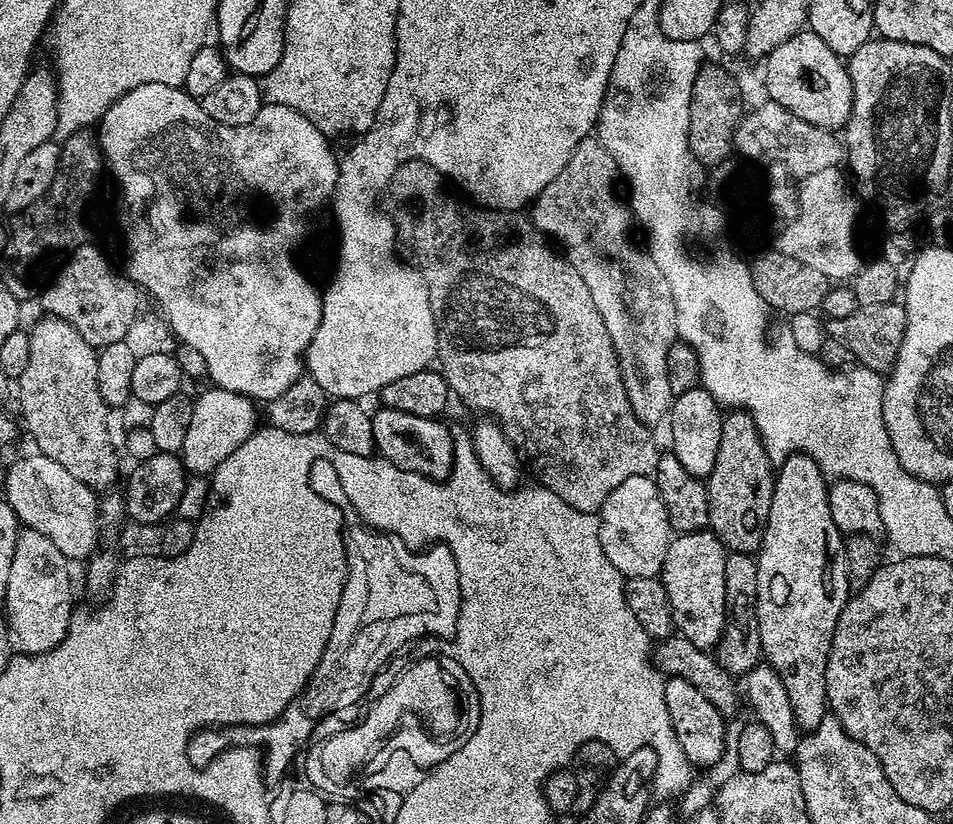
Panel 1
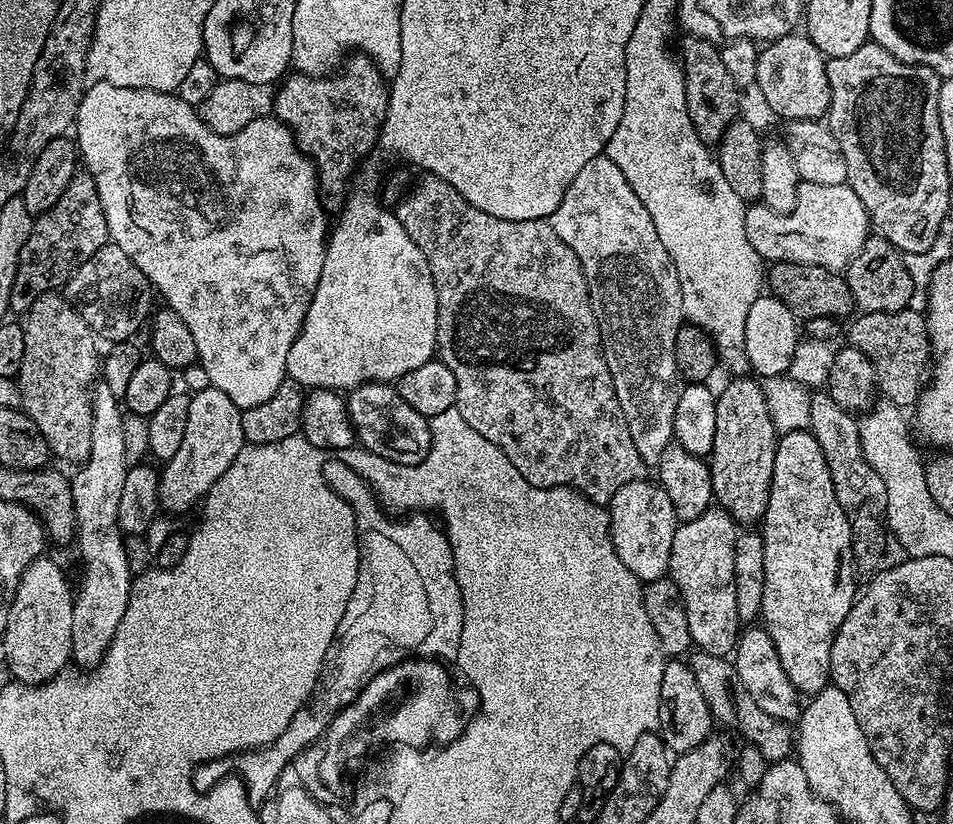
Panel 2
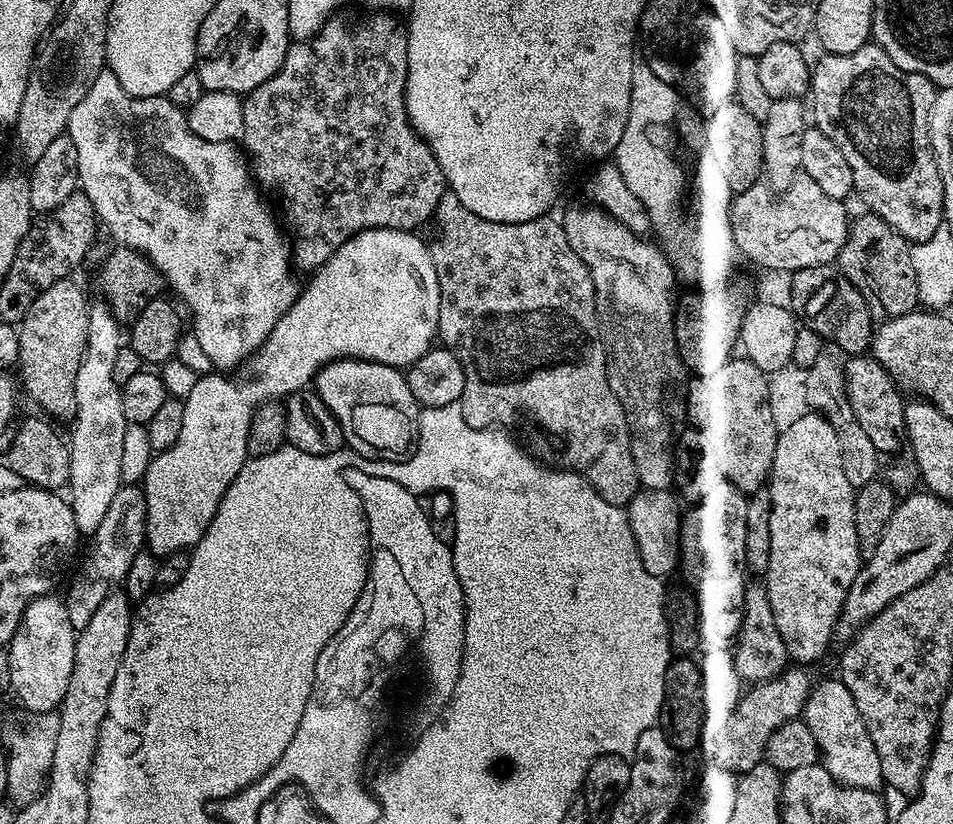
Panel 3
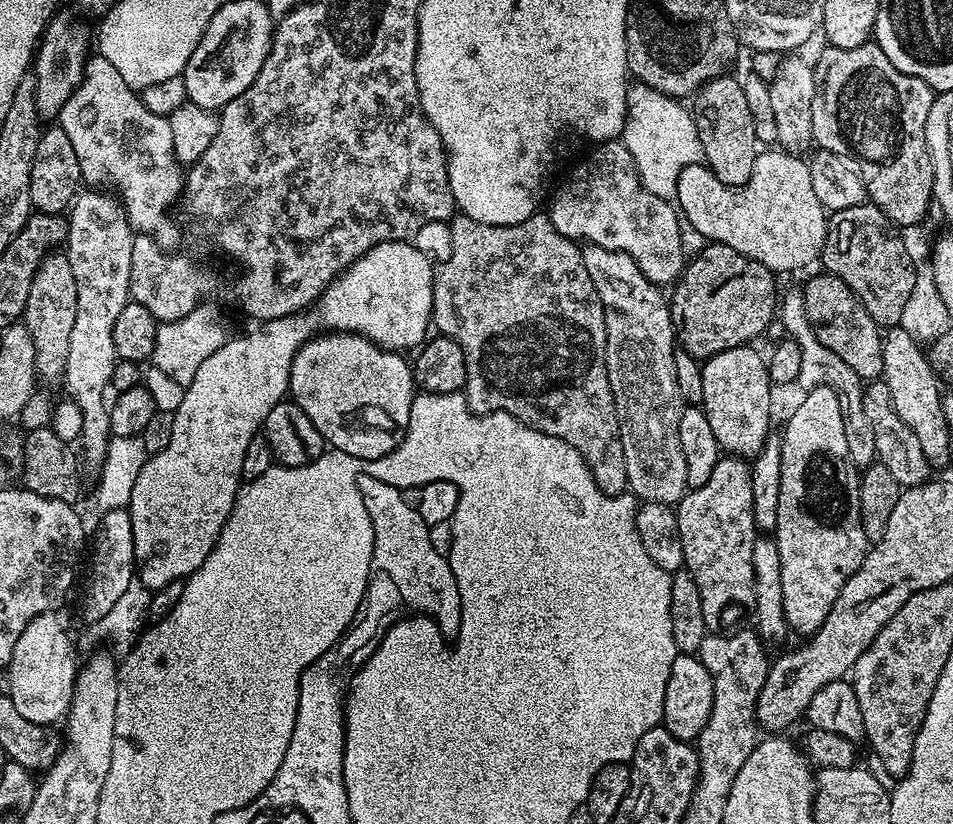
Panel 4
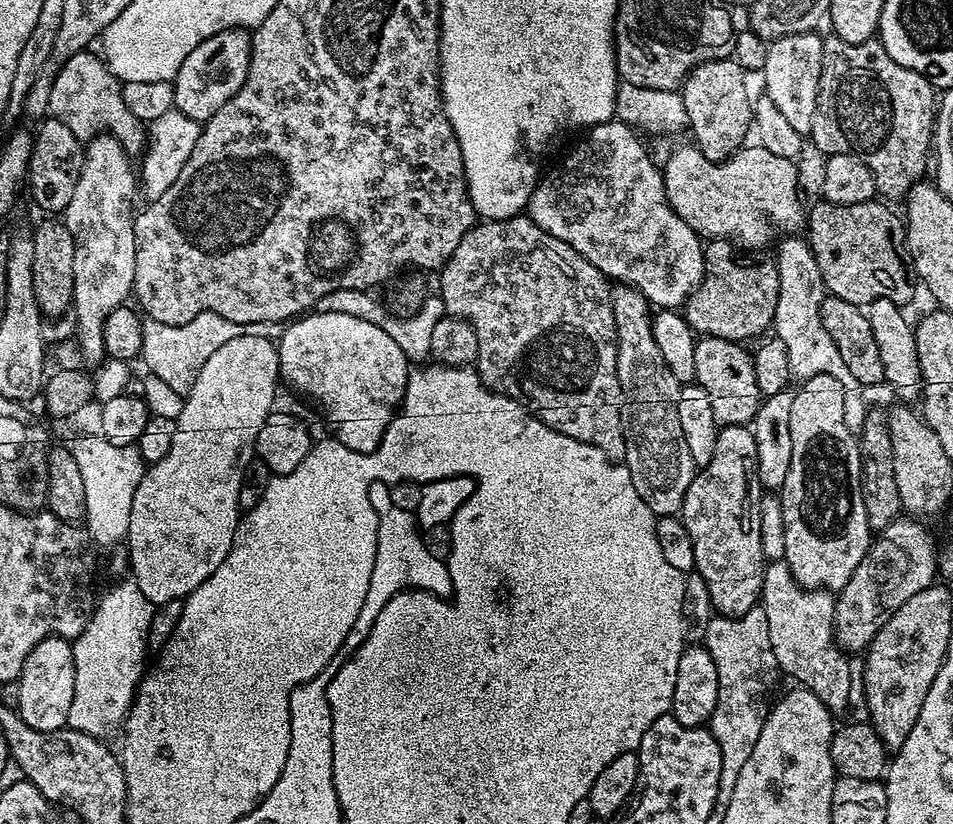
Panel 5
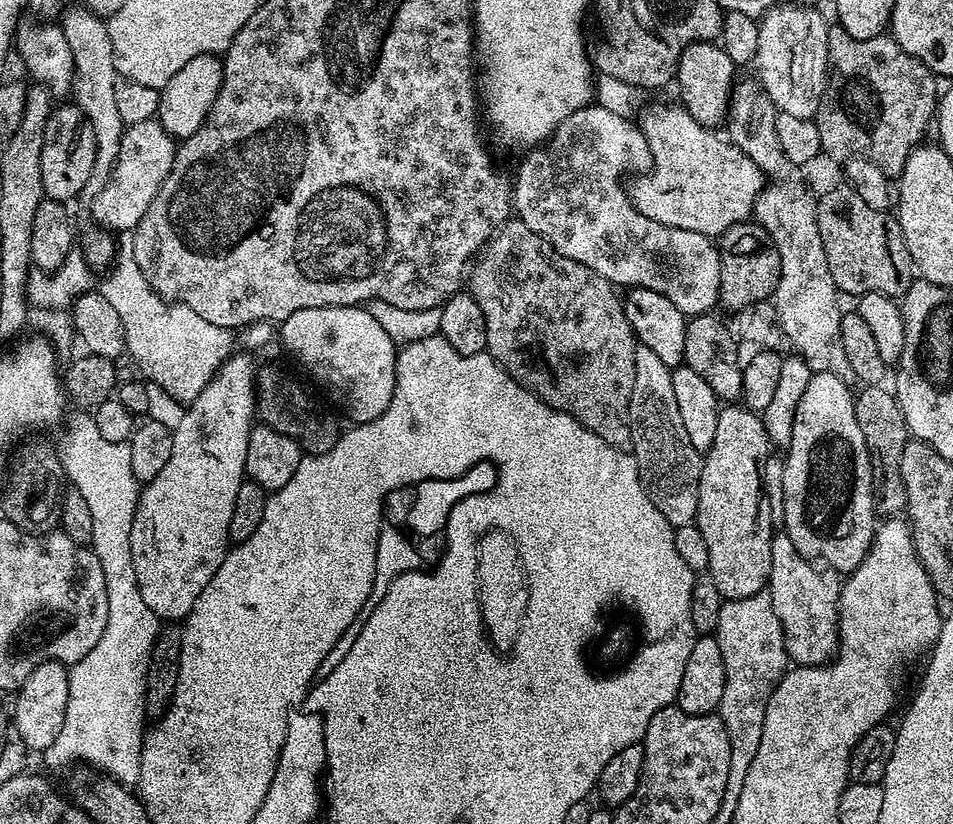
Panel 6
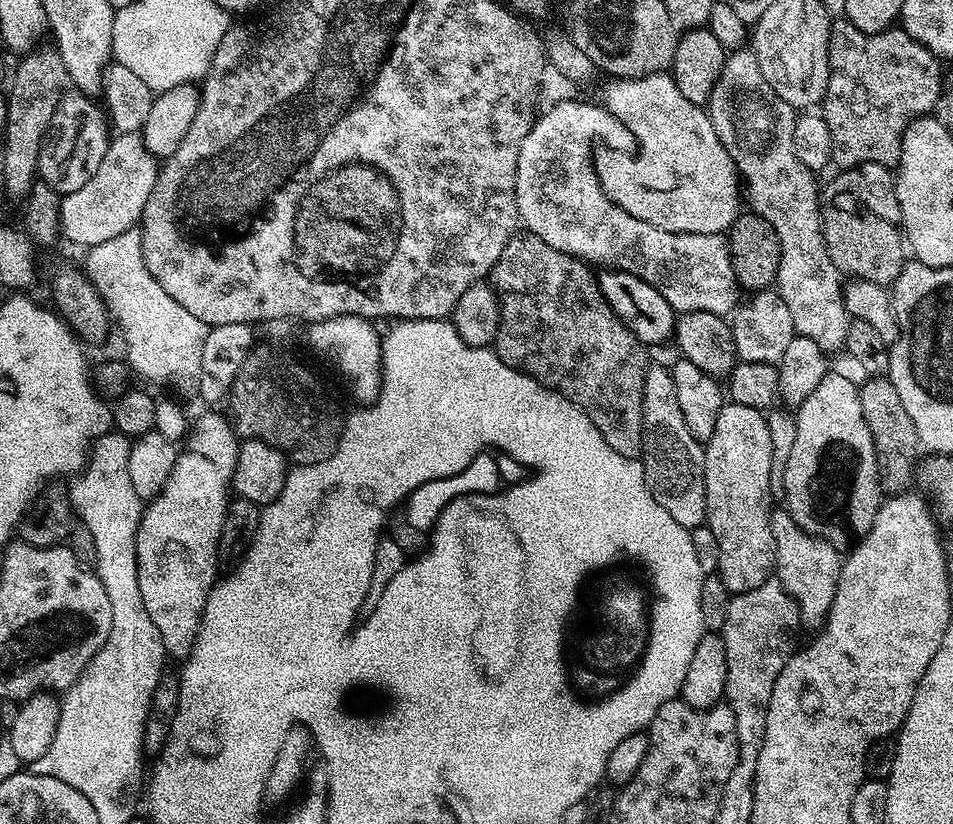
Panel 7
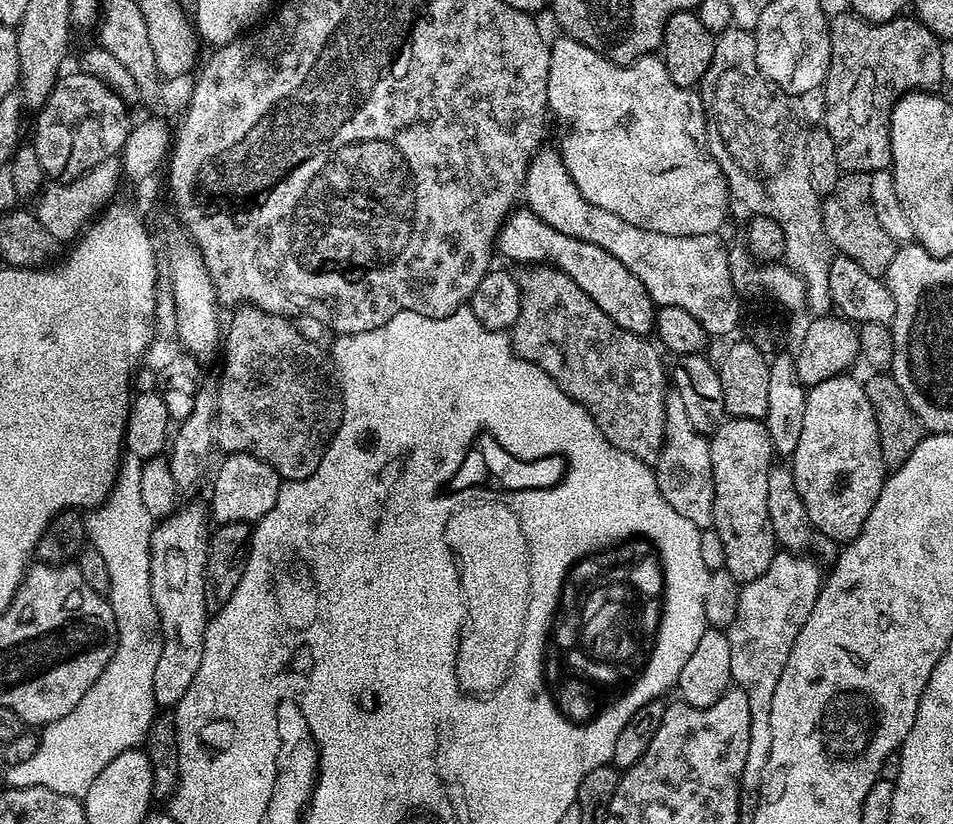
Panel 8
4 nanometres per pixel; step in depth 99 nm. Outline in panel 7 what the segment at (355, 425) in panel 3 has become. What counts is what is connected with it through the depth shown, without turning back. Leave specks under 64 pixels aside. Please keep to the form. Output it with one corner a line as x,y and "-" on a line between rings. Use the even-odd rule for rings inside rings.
335,316
332,319
313,321
307,328
308,344
320,356
330,360
339,370
347,388
358,400
357,403
369,404
380,396
383,361
381,360
381,337
377,336
375,325
361,316

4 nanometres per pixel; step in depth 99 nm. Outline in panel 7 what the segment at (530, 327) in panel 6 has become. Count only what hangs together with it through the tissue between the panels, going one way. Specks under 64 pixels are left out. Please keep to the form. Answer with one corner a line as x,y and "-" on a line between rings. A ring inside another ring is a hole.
517,234
510,238
510,242
506,242
506,250
502,250
502,254
498,254
498,262
492,267
490,273
490,283
496,290
496,299
500,302
500,325
494,345
496,357
502,362
506,362
506,366
524,372
527,376
533,376
539,384
545,384
547,388
554,389
570,402
574,402
574,406
582,409
590,418
590,422
594,422
594,426
598,426
602,438
606,438
606,442
610,442
610,446
614,446
614,450
618,450
618,454
639,457
642,446
642,386
650,367
649,349
620,321
618,314
614,314
614,310
602,294
597,273
585,261
577,260
575,256
566,254
562,250
554,250
554,246
542,242
542,238
531,234

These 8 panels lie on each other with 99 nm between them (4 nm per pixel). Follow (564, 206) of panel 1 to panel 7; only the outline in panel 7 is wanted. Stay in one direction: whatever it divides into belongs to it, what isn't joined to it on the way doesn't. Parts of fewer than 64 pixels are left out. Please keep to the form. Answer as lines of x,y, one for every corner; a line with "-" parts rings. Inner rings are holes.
653,363
648,369
642,386
642,463
644,481
653,498
678,522
678,526
686,529
701,527
706,520
706,486
704,485
704,444
695,440
686,430
686,422
682,418
682,409
678,406
678,394
674,394
674,378
667,367

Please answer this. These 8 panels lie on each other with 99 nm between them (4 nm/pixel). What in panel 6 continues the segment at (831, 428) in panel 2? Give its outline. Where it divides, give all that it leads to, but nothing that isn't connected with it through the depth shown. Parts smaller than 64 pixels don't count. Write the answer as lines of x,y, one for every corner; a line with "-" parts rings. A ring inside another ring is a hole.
737,79
728,103
726,136
764,173
766,183
756,195
754,220
764,227
780,255
780,277
774,293
774,305
783,339
796,347
793,348
795,355
801,356
813,372
834,374
851,385
856,375
854,370
850,370
846,350
842,350
841,297
826,262
826,250
822,250
822,234
818,234
816,221
816,200
804,183
801,169
790,162
790,158
782,154
782,146
778,146
777,111
776,105
755,79

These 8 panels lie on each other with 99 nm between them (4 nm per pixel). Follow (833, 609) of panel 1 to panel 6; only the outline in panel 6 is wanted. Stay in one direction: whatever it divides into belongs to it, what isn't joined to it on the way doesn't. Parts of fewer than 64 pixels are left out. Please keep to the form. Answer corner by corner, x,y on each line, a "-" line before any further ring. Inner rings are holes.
813,372
806,394
802,394
802,402
798,402
798,410
794,414
794,434
784,456
783,531
802,555
815,558
841,574
851,574
864,561
878,527
872,463
854,414
855,405
853,389
842,382
842,378

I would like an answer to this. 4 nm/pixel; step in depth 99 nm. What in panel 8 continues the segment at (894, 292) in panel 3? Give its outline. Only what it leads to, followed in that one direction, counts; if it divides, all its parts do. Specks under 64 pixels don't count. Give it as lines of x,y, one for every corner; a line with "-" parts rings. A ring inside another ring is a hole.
845,172
832,192
823,197
820,206
820,221
829,245
839,255
854,258
866,274
883,277
890,262
894,262
898,244
882,228
871,204
872,178
866,172

